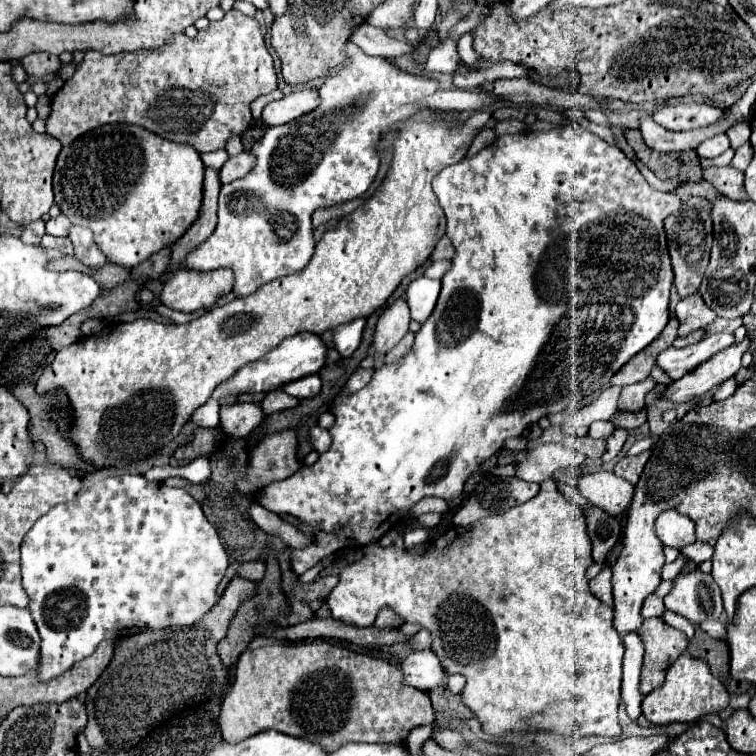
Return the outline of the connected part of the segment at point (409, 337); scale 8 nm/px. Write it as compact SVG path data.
M407 333L407 335L387 353L385 361L387 361L387 363L395 363L397 359L401 359L401 357L411 349L411 345L413 345L413 333Z

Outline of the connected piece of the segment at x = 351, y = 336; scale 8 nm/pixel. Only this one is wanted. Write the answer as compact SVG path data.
M355 319L347 325L337 325L333 329L333 343L341 357L351 357L353 351L359 347L363 327L365 327L365 319Z

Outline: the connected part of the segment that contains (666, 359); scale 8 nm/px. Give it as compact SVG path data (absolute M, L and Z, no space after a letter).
M711 333L695 345L687 345L681 349L669 347L669 349L661 351L657 357L657 365L671 381L677 381L685 373L689 373L691 369L695 369L697 365L707 361L713 353L731 345L733 341L735 341L735 337L729 333Z

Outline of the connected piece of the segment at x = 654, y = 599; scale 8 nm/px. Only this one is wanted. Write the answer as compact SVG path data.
M661 581L661 585L659 585L657 593L655 593L655 595L651 595L651 597L647 597L647 599L645 599L645 603L643 603L643 609L641 609L643 619L663 617L663 613L667 611L667 607L665 607L663 599L665 599L665 595L667 595L669 591L671 591L671 581Z

